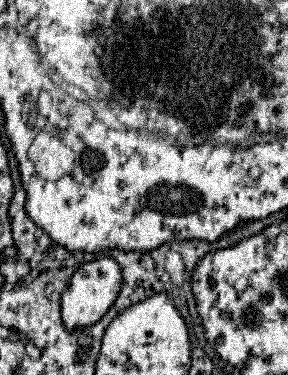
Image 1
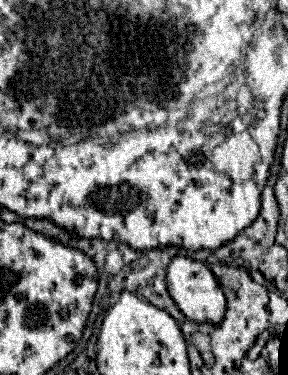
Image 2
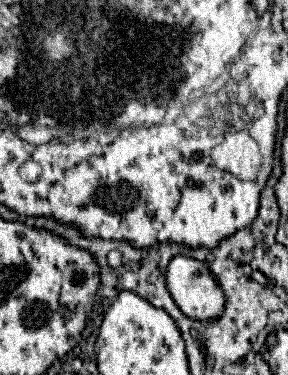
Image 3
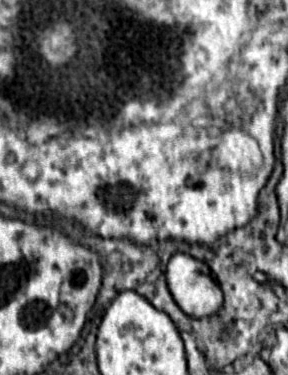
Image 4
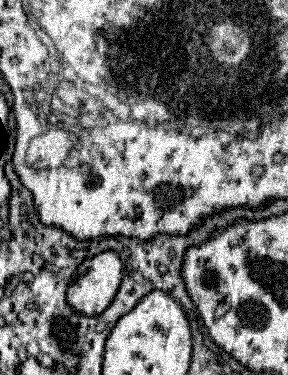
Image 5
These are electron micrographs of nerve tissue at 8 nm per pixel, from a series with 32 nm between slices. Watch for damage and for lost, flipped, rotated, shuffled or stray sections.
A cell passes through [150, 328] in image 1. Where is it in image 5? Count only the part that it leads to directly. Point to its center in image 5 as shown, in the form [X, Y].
[145, 357]

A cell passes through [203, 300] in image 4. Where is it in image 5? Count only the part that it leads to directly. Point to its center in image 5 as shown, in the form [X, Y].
[92, 288]

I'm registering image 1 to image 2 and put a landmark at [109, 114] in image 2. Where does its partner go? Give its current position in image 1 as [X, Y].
[178, 114]

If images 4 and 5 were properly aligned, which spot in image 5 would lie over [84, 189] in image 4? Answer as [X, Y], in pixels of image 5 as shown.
[203, 189]

